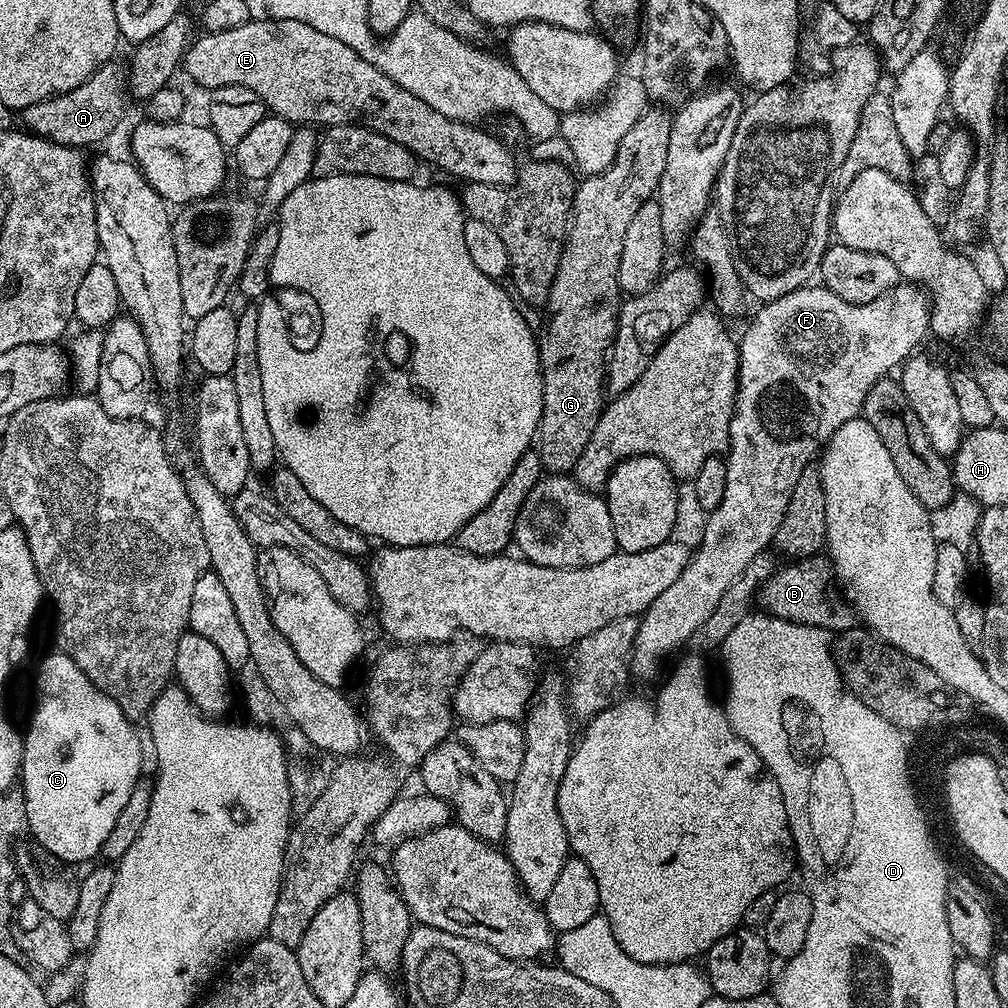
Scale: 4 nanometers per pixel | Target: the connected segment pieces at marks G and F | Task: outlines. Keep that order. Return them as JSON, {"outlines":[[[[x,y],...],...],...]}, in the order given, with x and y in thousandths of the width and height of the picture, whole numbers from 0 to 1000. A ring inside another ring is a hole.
{"outlines":[[[[643,105],[636,116],[629,121],[629,125],[621,131],[613,145],[612,153],[603,168],[587,175],[579,175],[572,182],[571,194],[567,198],[567,213],[560,235],[560,247],[554,260],[554,268],[550,272],[550,280],[544,289],[544,318],[540,321],[540,330],[537,328],[534,333],[536,342],[536,366],[538,367],[538,415],[536,416],[536,428],[534,430],[534,447],[539,467],[544,470],[563,470],[568,467],[577,450],[581,446],[581,438],[585,438],[585,431],[589,431],[589,423],[593,423],[595,411],[601,404],[601,366],[603,364],[603,351],[607,347],[607,337],[611,333],[611,320],[615,314],[615,304],[617,291],[613,280],[613,260],[617,256],[617,240],[621,237],[621,227],[625,225],[625,216],[629,216],[629,208],[637,204],[641,198],[648,197],[649,191],[655,186],[657,169],[661,169],[661,149],[665,145],[665,129],[667,128],[668,112],[659,105]]],[[[904,280],[889,282],[883,288],[879,288],[879,292],[867,296],[867,300],[859,300],[858,302],[844,302],[835,296],[831,296],[831,292],[827,292],[822,286],[808,283],[799,283],[790,289],[785,289],[784,292],[777,293],[776,296],[757,301],[737,333],[736,331],[734,333],[732,339],[734,343],[733,379],[730,387],[729,409],[725,415],[724,431],[722,432],[723,443],[719,455],[721,474],[718,494],[716,494],[716,498],[713,499],[711,505],[701,509],[700,516],[702,517],[698,520],[698,529],[694,532],[694,541],[688,544],[683,560],[677,565],[677,569],[673,569],[673,573],[669,573],[668,579],[663,584],[657,585],[657,589],[653,589],[653,593],[649,593],[647,600],[634,612],[635,620],[633,621],[633,629],[629,633],[627,654],[625,656],[625,667],[630,674],[631,671],[635,675],[645,674],[654,665],[655,654],[658,651],[673,646],[679,638],[683,639],[686,636],[689,626],[696,621],[696,617],[700,613],[704,612],[709,601],[715,596],[716,589],[719,589],[720,585],[727,580],[728,575],[736,569],[740,562],[747,556],[748,551],[759,547],[769,537],[772,522],[776,522],[776,514],[780,510],[780,502],[784,502],[788,481],[792,478],[792,474],[795,473],[796,466],[807,459],[818,434],[825,433],[839,418],[850,416],[854,412],[857,396],[864,384],[871,380],[874,374],[880,374],[882,371],[888,370],[896,362],[897,358],[912,346],[909,344],[916,339],[917,332],[922,332],[925,319],[925,304],[922,291]]]]}

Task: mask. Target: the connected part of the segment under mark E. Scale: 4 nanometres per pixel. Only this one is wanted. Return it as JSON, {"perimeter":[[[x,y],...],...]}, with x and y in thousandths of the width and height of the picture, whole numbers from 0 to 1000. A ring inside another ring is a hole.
{"perimeter":[[[248,18],[240,26],[232,26],[232,30],[202,32],[198,37],[195,35],[183,54],[181,71],[203,89],[220,85],[244,85],[244,89],[252,89],[252,93],[260,97],[267,112],[288,119],[294,125],[355,123],[358,127],[366,127],[403,145],[403,149],[407,149],[414,160],[421,162],[422,159],[425,163],[434,163],[438,170],[445,171],[464,183],[503,187],[512,180],[514,159],[508,156],[507,149],[494,136],[479,131],[476,128],[479,126],[459,123],[456,119],[435,113],[431,105],[423,105],[419,97],[407,93],[407,89],[399,89],[395,81],[383,77],[379,69],[375,69],[373,64],[363,62],[355,53],[347,50],[343,42],[335,42],[335,38],[319,34],[319,30],[312,30],[312,26],[304,22],[261,19]]]}

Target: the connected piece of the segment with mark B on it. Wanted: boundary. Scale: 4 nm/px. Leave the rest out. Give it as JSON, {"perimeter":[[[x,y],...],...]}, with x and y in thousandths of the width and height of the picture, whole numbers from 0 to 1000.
{"perimeter":[[[811,550],[801,554],[791,555],[789,558],[782,559],[780,563],[773,563],[765,572],[752,586],[752,599],[758,603],[757,606],[764,611],[771,611],[777,615],[783,615],[789,619],[799,619],[800,621],[813,620],[814,623],[819,624],[830,629],[837,627],[839,624],[848,622],[851,611],[848,602],[838,593],[829,592],[829,570],[828,563],[822,553],[815,550]]]}

